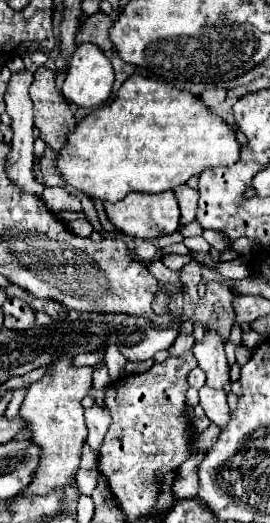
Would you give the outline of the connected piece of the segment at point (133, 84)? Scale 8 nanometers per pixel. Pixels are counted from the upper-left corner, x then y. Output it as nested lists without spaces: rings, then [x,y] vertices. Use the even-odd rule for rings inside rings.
[[[134,74],[120,86],[112,102],[96,108],[76,124],[72,136],[68,136],[64,148],[58,152],[56,172],[68,186],[84,192],[92,200],[98,198],[102,202],[118,202],[130,192],[158,194],[172,190],[186,184],[190,176],[200,174],[204,168],[234,164],[238,156],[240,144],[236,142],[232,128],[226,126],[222,118],[212,114],[200,98],[186,90],[174,88],[168,82]]]

